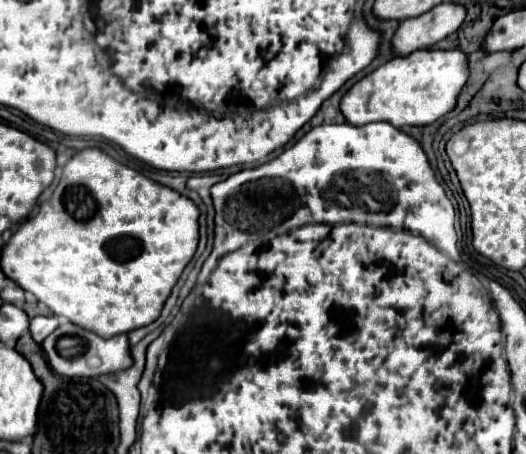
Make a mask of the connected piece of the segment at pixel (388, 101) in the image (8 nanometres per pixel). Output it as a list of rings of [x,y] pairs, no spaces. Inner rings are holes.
[[[417,49],[409,55],[387,61],[385,65],[377,67],[375,71],[365,75],[361,81],[357,81],[341,99],[341,111],[347,119],[347,123],[351,123],[351,125],[365,125],[365,123],[373,123],[373,121],[389,121],[397,129],[401,129],[405,125],[431,125],[433,121],[437,121],[439,117],[443,117],[455,109],[459,93],[469,81],[469,73],[471,71],[469,71],[467,53],[463,53],[459,49],[449,49],[449,51]]]

